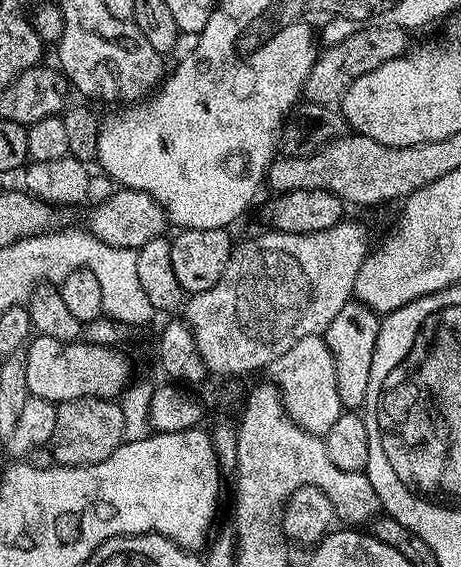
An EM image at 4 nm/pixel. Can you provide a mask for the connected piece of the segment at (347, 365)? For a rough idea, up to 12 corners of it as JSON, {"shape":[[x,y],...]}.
{"shape":[[351,301],[324,333],[336,393],[365,408],[380,316]]}

